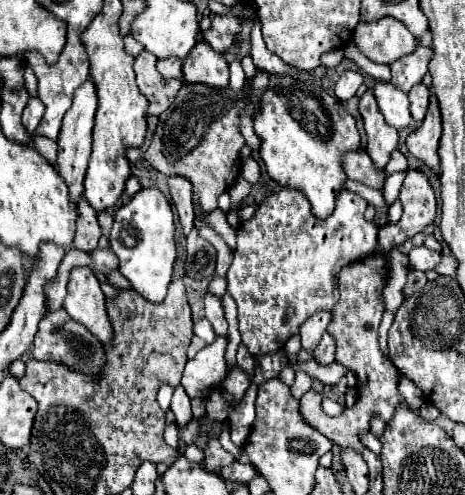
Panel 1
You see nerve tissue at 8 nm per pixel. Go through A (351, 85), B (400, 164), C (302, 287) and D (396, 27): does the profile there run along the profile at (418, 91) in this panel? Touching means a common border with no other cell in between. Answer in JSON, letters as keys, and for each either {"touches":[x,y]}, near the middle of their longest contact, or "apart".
{"A":"apart","B":"apart","C":"apart","D":"apart"}

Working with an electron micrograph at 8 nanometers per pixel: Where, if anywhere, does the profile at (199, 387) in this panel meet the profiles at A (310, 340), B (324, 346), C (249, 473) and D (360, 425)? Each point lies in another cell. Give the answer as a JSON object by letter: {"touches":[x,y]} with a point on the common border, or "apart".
{"A":"apart","B":"apart","C":"apart","D":"apart"}

